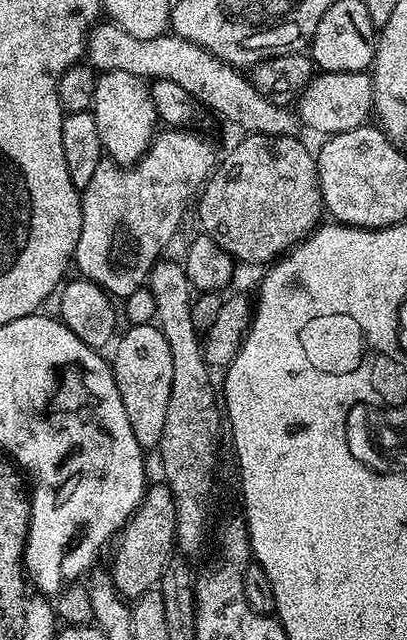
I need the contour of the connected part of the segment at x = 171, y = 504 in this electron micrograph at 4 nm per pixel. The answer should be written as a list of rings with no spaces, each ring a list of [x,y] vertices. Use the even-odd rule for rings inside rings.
[[[164,483],[150,484],[145,497],[116,538],[117,550],[113,553],[111,576],[117,592],[126,599],[136,599],[150,592],[160,582],[163,571],[175,551],[177,524],[175,523],[175,499]]]

